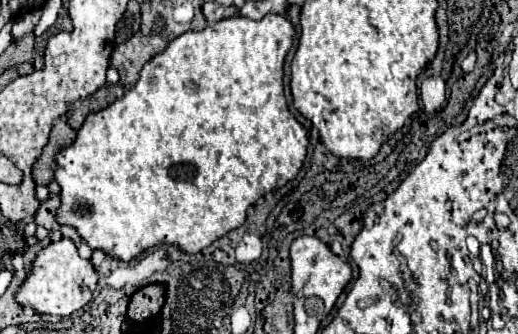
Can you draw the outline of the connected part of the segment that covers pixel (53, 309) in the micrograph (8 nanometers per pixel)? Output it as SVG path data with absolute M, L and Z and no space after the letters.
M61 238L57 242L51 242L47 248L43 248L31 268L31 274L23 282L17 302L21 306L31 306L39 314L55 314L55 316L69 316L77 310L81 310L91 298L97 288L99 274L91 260L81 258L77 252L77 246L69 238Z

